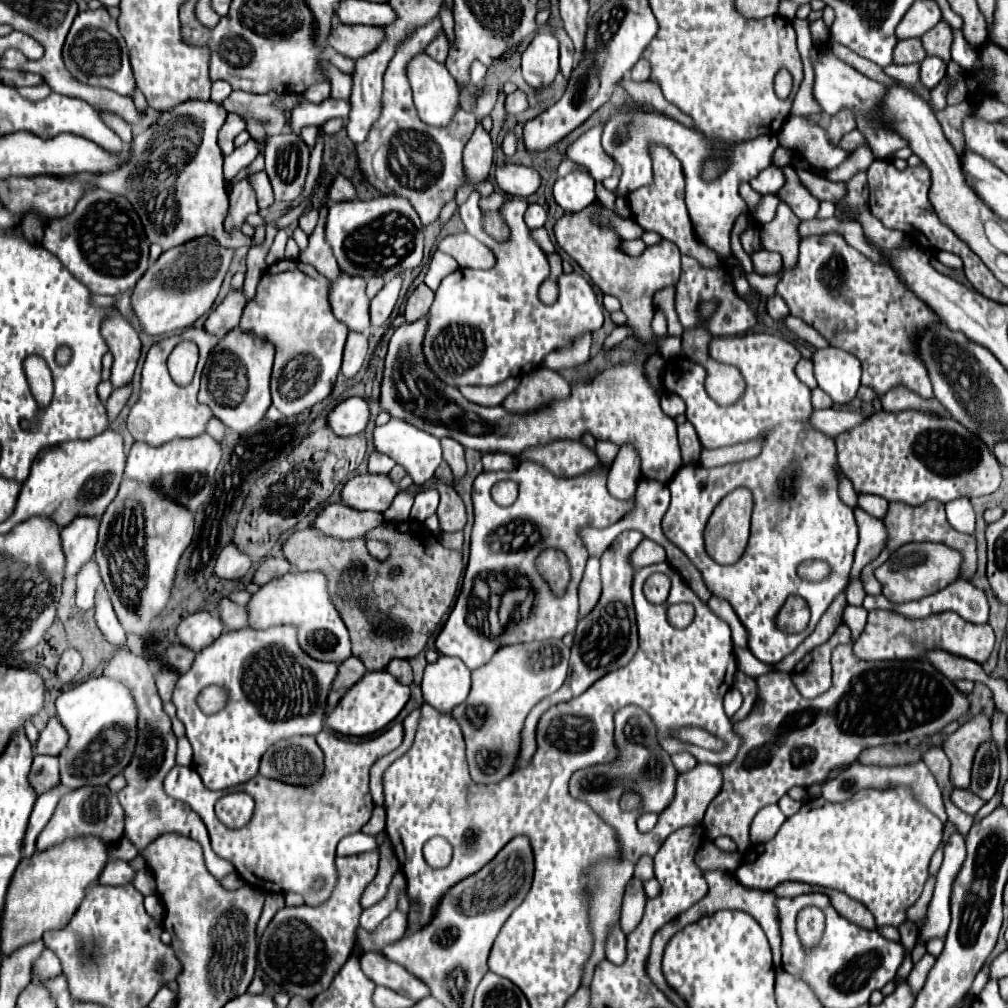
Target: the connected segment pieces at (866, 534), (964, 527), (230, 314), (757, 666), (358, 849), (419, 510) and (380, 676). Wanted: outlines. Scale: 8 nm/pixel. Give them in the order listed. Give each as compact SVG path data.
M860 507L854 511L854 515L860 529L860 543L856 547L852 577L856 577L868 563L872 563L880 555L880 551L886 547L886 541L888 541L886 525L880 519L868 515Z
M962 497L962 499L946 503L946 515L948 515L948 523L956 531L960 531L960 533L974 533L976 515L974 515L970 499Z
M230 291L228 297L208 315L208 319L204 323L204 329L218 339L226 337L226 333L230 329L238 327L244 305L246 305L244 293L242 291Z
M736 647L734 649L734 657L736 657L738 671L742 671L744 675L748 675L752 679L756 679L758 675L766 675L766 673L774 671L774 665L758 661L746 647Z
M362 831L346 835L340 843L338 843L338 855L346 857L346 855L358 855L364 851L376 849L376 839L372 835L366 835Z
M428 487L428 489L420 491L416 495L416 499L414 499L414 507L412 507L410 519L424 521L426 517L434 515L436 513L436 507L438 507L438 499L440 499L440 493L434 487Z
M372 671L366 673L358 685L354 685L338 703L338 707L326 717L326 725L330 725L336 733L352 735L352 737L366 737L384 729L406 705L410 699L410 687L402 685L394 679L388 671Z

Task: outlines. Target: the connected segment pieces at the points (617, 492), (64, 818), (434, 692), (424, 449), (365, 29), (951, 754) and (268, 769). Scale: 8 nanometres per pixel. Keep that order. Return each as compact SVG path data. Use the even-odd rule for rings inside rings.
M626 445L620 447L610 471L608 471L608 491L612 497L628 501L634 497L640 483L640 461L638 453Z
M84 785L82 789L74 789L62 795L58 809L54 817L48 821L46 829L38 835L36 847L38 851L44 851L56 843L60 843L66 837L78 837L78 835L98 835L108 845L114 845L124 831L124 811L118 803L116 793L112 793L106 785Z
M440 655L440 659L436 663L430 663L424 671L422 693L424 693L424 701L430 703L432 707L436 707L438 711L442 711L442 713L452 711L456 705L466 701L466 697L470 693L470 669L458 657Z
M390 419L386 425L380 425L374 429L374 445L380 453L390 455L398 465L402 465L410 477L414 479L416 487L422 487L438 469L438 465L442 463L442 447L440 447L440 439L402 421L402 419Z
M336 23L332 27L328 43L334 51L350 59L360 59L378 49L378 43L382 43L382 39L386 39L386 33L380 27Z
M978 715L948 737L944 753L952 763L950 781L956 789L966 789L970 785L970 767L974 753L982 741L990 739L990 735L990 721L984 715Z
M290 737L272 745L260 763L260 775L288 785L310 787L324 773L324 753L314 737Z

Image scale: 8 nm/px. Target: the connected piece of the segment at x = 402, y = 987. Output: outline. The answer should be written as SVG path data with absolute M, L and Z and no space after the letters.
M382 953L360 955L360 965L362 965L362 971L376 985L398 991L414 1001L420 1001L422 997L430 995L430 989L426 989L426 985L422 985L422 981L418 981L418 977L414 977L414 973L410 973L408 969L402 969L402 965L386 959Z

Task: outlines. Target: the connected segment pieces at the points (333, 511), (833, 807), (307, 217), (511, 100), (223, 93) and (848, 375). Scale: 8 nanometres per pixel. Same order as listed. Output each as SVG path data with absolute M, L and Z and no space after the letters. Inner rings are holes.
M332 503L324 507L324 511L316 517L312 527L330 537L356 539L364 537L378 523L380 523L380 513L358 511L344 503Z
M898 785L892 789L862 789L850 801L828 803L826 799L808 799L802 809L788 817L774 839L764 845L752 845L746 861L736 869L736 879L750 889L770 891L786 881L802 881L828 889L838 889L848 897L864 903L876 919L876 927L900 927L908 921L906 911L912 907L928 879L932 853L942 841L942 821L930 813L912 793L910 787Z
M308 211L300 217L300 229L306 233L306 235L312 235L314 227L316 227L316 221L318 221L318 211Z
M514 91L510 95L506 95L506 113L510 115L518 115L522 111L528 109L528 97L524 91Z
M214 81L214 85L212 85L212 101L222 103L222 99L226 99L230 93L232 93L230 83L226 83L226 81Z
M826 347L818 349L812 355L812 361L818 387L826 391L834 403L844 405L856 397L862 369L854 355L838 347Z

